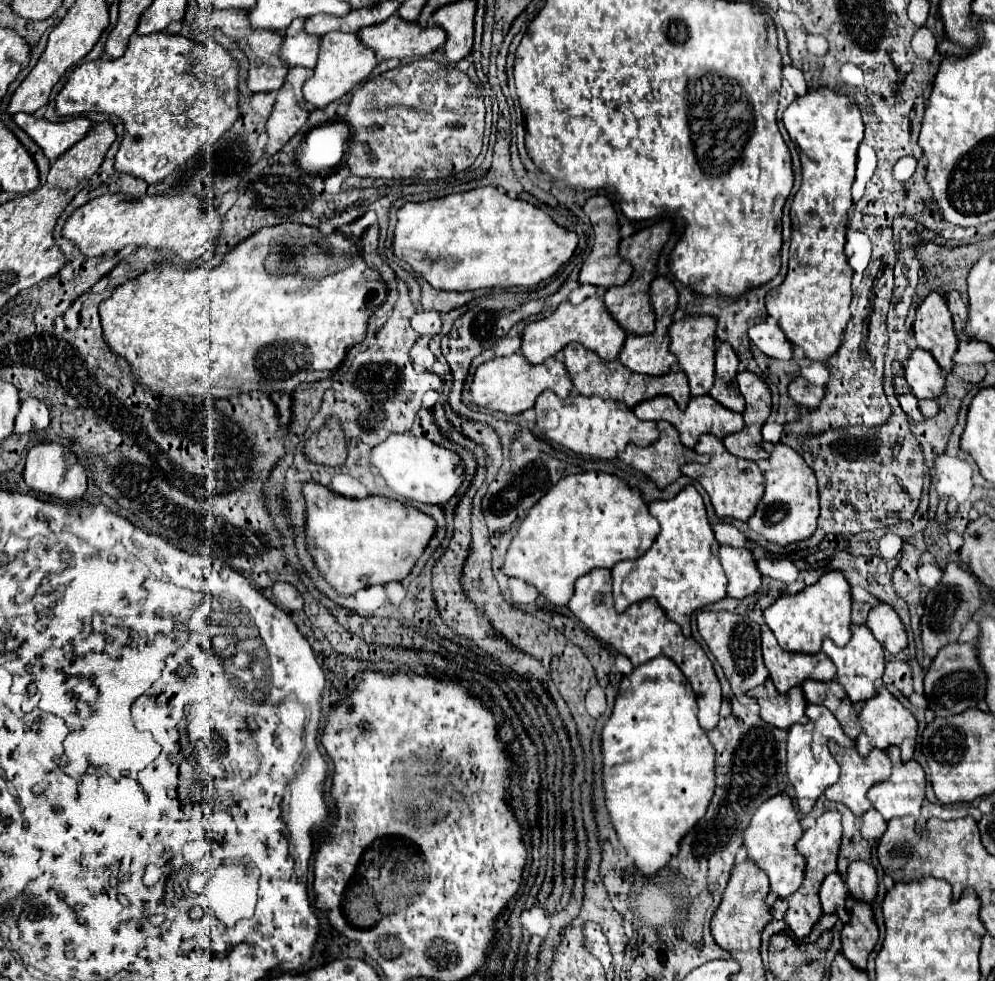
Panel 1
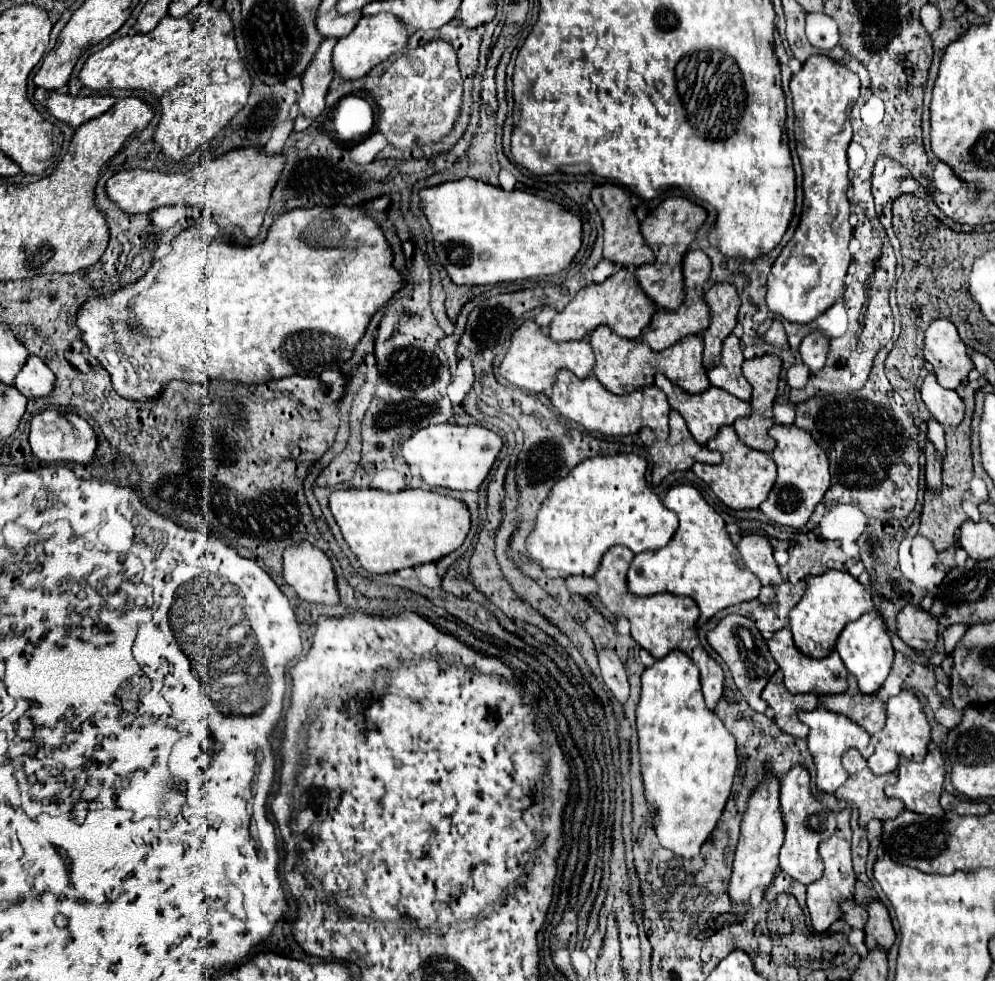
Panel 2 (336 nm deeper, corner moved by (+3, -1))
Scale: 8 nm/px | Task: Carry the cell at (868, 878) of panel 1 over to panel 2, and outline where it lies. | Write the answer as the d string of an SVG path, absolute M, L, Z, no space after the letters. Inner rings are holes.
M872 902L868 906L868 922L866 922L866 946L868 950L874 948L882 948L882 950L890 950L894 940L896 940L896 932L892 928L888 910L882 902Z

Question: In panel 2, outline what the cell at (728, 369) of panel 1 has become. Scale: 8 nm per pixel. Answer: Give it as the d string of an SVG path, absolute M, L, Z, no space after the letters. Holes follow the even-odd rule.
M730 334L722 346L722 362L708 370L708 378L712 386L724 388L740 400L750 400L752 386L742 374L742 362L744 356L740 348L740 338L736 334Z

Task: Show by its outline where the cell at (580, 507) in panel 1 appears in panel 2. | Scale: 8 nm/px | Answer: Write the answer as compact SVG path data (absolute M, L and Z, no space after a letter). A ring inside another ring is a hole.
M636 454L594 456L578 464L568 476L558 480L548 498L538 510L536 528L528 536L528 552L534 562L546 570L560 570L564 574L594 576L604 552L616 544L628 546L634 554L642 550L660 550L674 536L678 528L678 516L670 512L660 498L646 484L646 458Z

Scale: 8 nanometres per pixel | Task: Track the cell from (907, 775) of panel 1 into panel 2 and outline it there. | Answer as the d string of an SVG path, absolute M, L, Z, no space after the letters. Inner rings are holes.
M930 744L930 750L922 762L900 760L898 782L886 788L886 796L900 798L912 812L936 816L942 812L940 794L944 786L946 766L938 746Z

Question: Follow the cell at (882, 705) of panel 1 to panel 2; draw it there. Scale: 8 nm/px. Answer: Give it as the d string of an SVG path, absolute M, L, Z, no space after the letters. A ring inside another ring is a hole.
M902 690L898 696L892 696L886 702L886 706L888 706L888 722L880 732L876 732L872 736L876 752L868 758L868 766L874 774L894 772L898 768L900 756L904 756L908 760L914 760L914 762L924 760L924 756L928 752L928 744L930 744L930 724L924 716L920 700L916 698L914 692Z

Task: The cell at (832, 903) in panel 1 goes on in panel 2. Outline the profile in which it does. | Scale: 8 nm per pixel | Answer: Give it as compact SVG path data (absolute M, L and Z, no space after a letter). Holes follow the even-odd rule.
M846 900L842 902L842 912L844 912L844 920L852 926L852 928L864 928L864 920L868 920L868 912L864 912L862 906L858 906L854 900Z

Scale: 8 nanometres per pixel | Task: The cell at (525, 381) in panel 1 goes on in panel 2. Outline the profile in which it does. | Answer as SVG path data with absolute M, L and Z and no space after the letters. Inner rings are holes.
M524 320L524 324L514 332L512 344L508 348L508 354L504 356L500 364L500 374L506 376L506 380L522 390L528 392L546 392L556 382L556 372L560 368L572 370L578 378L586 378L592 372L592 364L596 364L592 346L588 342L560 342L556 344L548 332L544 332L534 320Z

